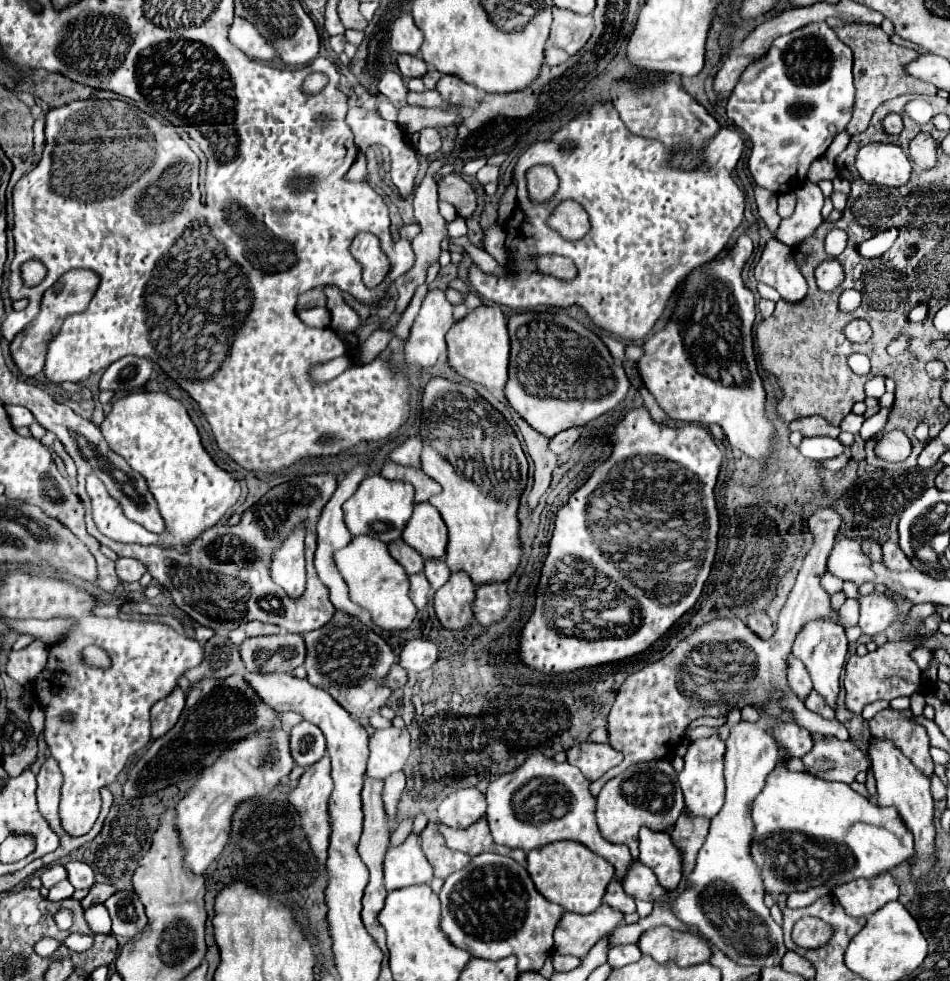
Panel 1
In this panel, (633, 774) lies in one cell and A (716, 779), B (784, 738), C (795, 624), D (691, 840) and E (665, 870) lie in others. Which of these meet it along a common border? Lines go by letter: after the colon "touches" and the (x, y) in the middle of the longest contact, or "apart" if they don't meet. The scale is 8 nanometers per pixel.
A: touches (681, 791)
B: apart
C: touches (627, 768)
D: touches (676, 821)
E: touches (638, 837)

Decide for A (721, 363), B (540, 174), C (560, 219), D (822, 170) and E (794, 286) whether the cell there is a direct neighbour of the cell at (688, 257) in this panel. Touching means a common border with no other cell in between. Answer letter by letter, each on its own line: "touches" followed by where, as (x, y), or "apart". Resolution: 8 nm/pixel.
A: touches (698, 266)
B: touches (527, 187)
C: touches (558, 232)
D: apart
E: apart

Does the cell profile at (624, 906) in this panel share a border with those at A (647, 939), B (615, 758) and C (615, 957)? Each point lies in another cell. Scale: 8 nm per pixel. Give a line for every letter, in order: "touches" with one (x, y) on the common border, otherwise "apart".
A: apart
B: apart
C: apart

